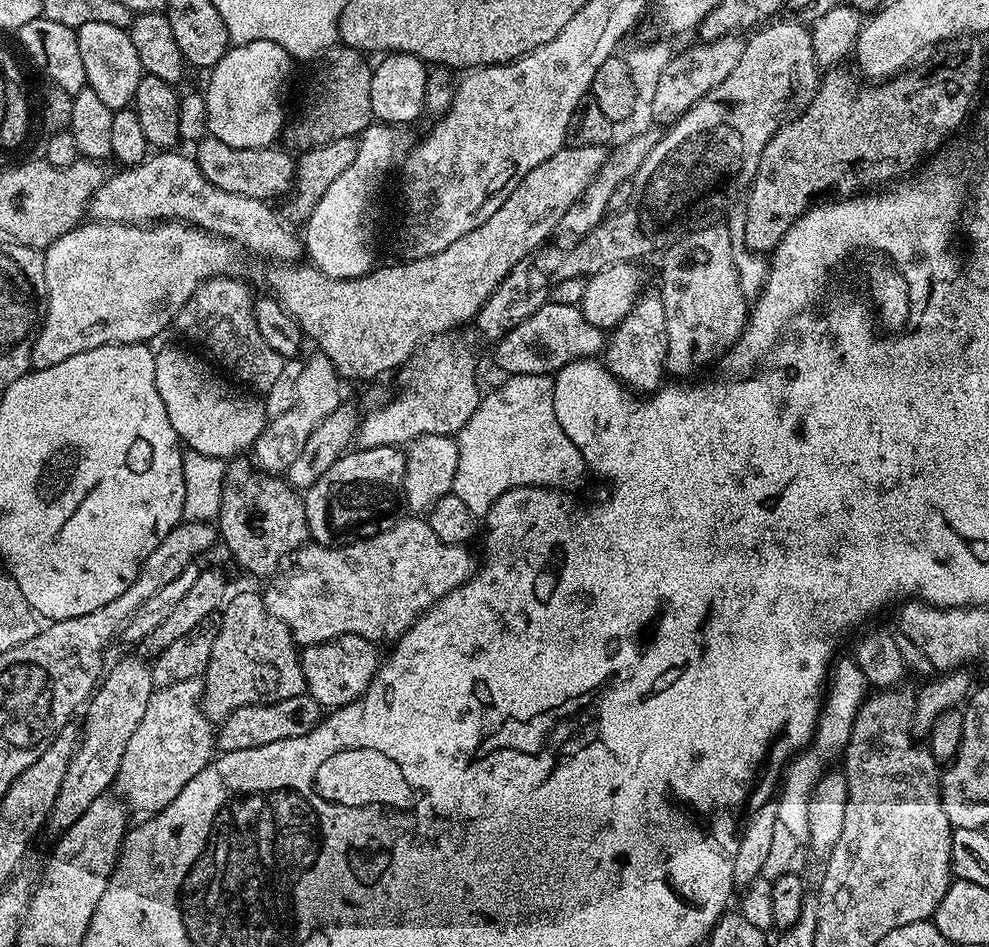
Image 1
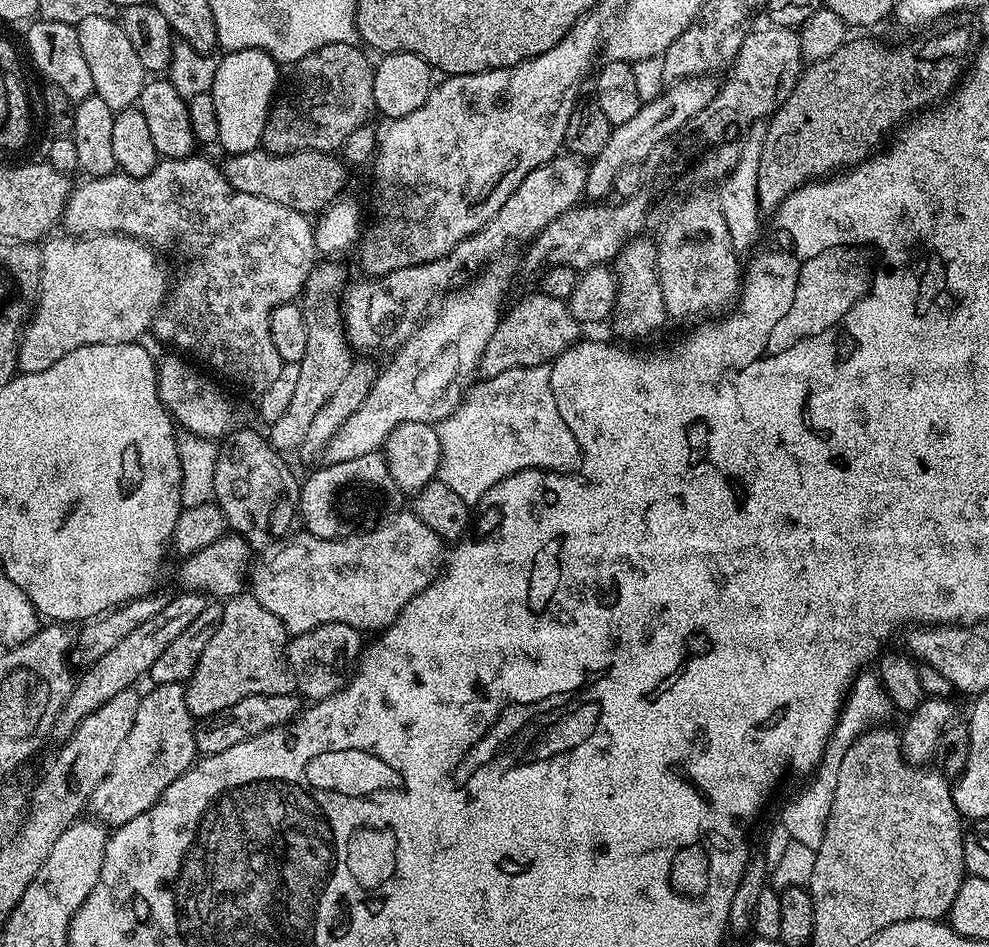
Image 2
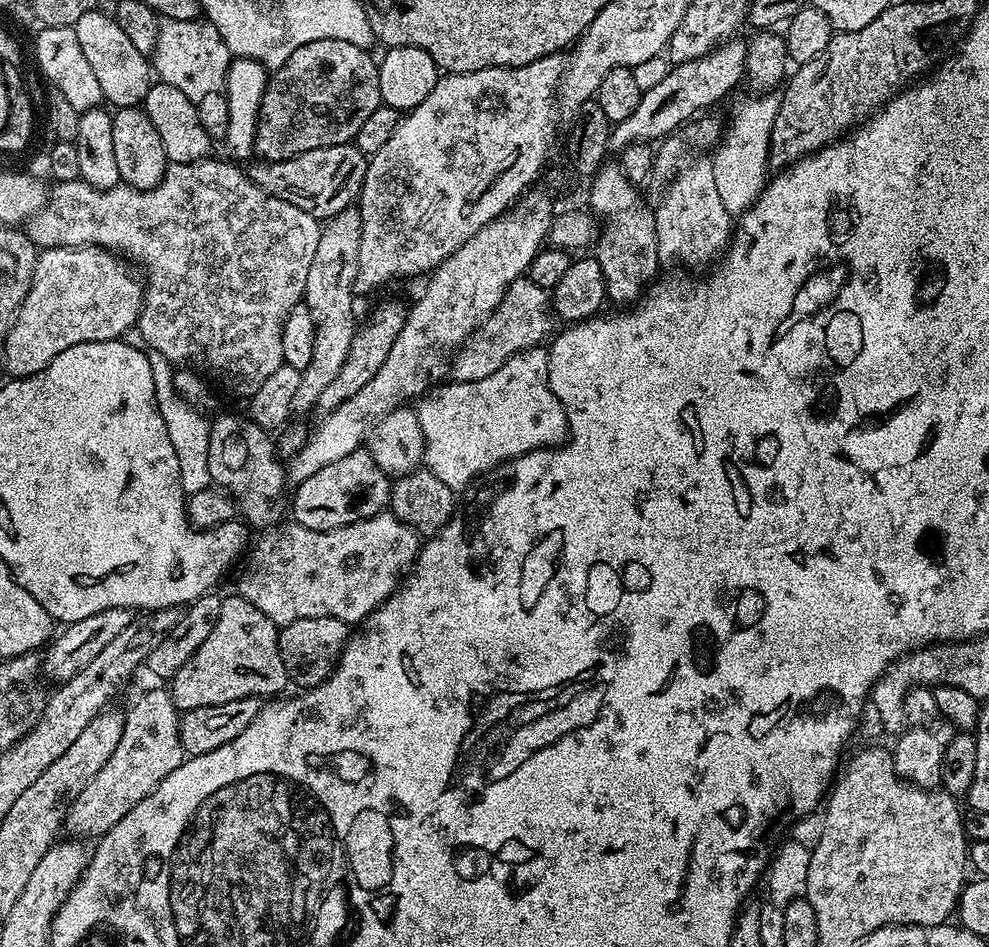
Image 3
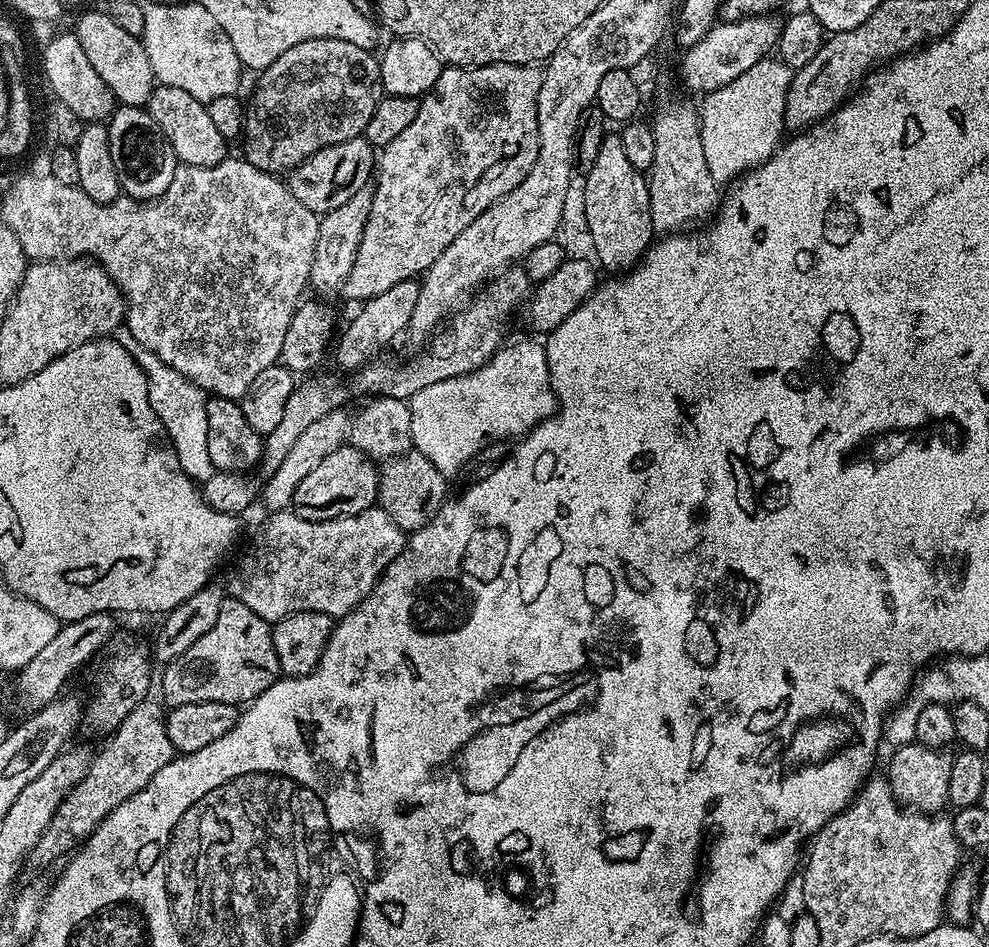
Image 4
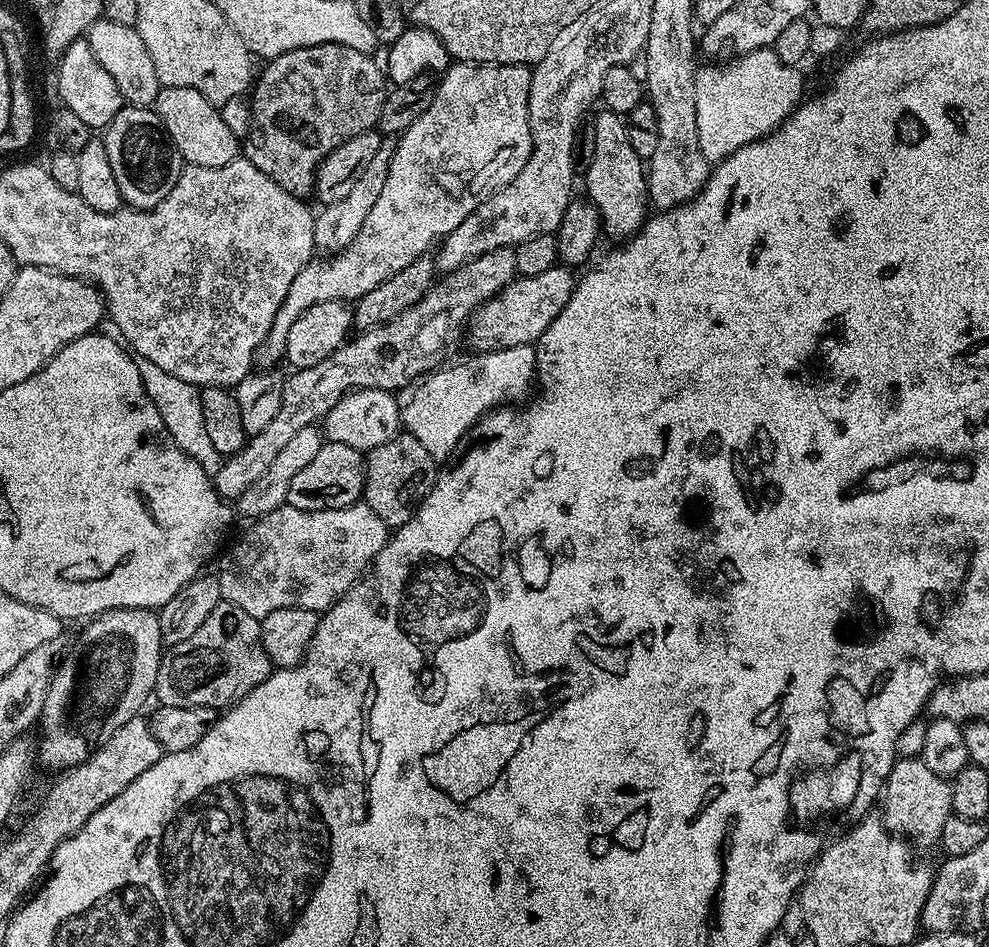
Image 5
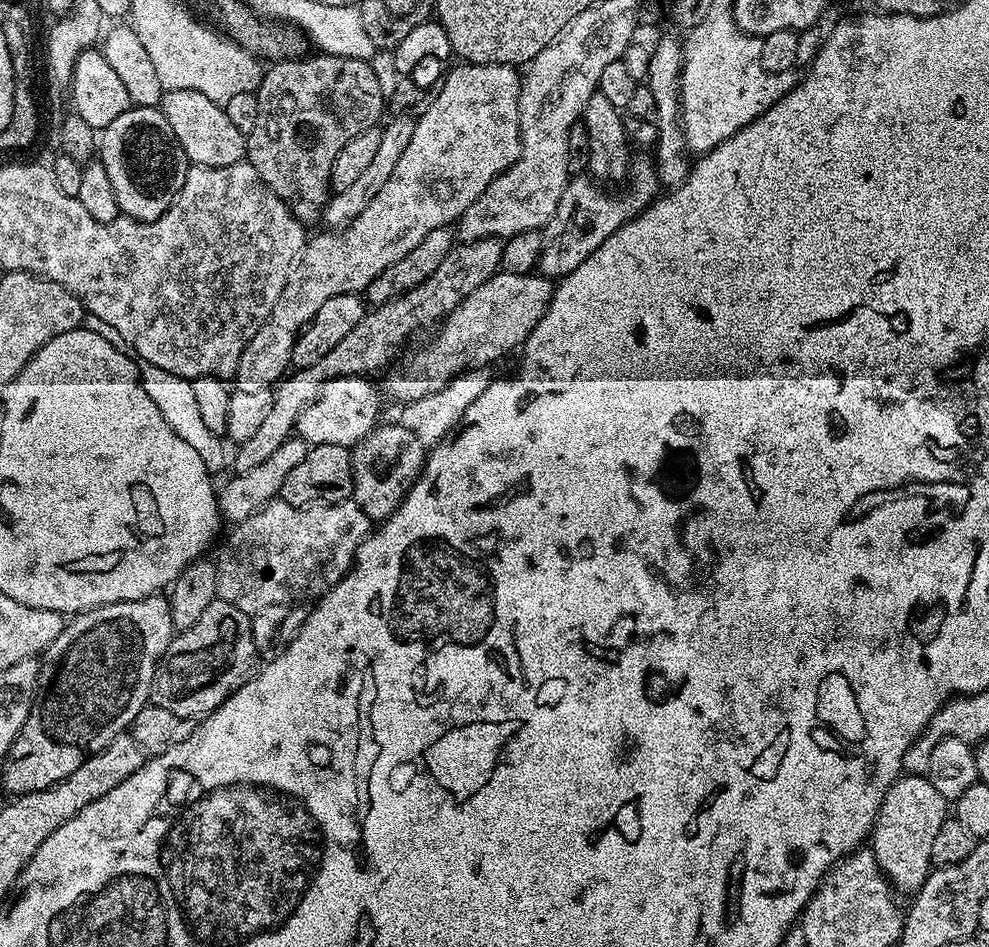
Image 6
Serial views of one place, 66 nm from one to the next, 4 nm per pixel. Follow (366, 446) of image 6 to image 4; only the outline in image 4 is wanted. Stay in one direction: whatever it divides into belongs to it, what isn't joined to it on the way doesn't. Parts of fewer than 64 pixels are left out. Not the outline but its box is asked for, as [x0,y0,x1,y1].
[376,450,449,534]

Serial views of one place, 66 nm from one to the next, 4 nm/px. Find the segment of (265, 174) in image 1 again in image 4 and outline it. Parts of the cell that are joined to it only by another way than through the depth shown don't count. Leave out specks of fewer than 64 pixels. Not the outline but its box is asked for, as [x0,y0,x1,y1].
[286,136,378,214]

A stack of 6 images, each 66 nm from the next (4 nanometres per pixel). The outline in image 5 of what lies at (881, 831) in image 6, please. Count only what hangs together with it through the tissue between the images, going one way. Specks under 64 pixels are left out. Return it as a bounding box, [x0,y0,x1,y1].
[882,758,954,848]

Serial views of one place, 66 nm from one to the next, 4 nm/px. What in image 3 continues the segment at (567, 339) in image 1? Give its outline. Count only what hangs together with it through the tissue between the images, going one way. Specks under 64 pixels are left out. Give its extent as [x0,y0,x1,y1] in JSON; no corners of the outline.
[451,278,554,383]

